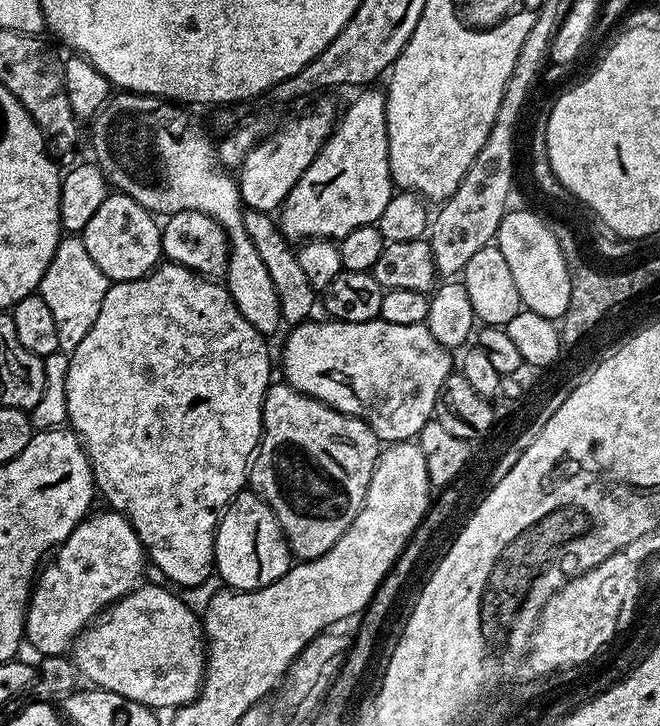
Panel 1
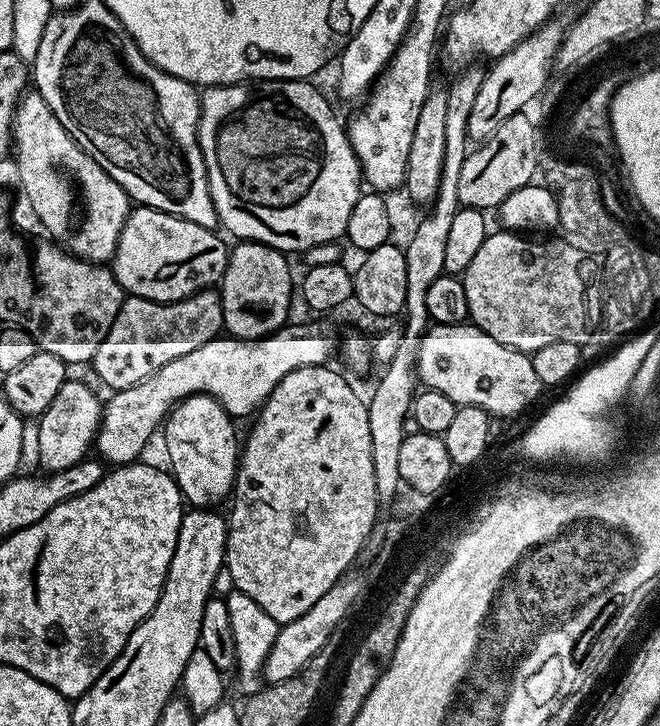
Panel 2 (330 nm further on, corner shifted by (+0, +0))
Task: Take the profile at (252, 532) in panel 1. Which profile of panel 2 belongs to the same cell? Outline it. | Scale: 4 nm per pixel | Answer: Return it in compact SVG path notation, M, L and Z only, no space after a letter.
M187 396L181 400L162 425L164 448L168 451L168 464L172 477L183 494L185 501L193 509L215 509L224 499L227 501L233 495L238 467L238 440L236 444L236 428L233 417L219 404L213 396Z

